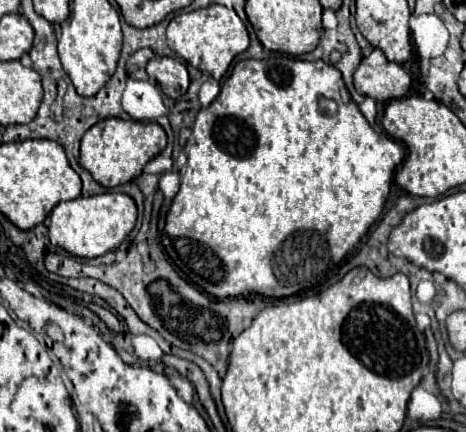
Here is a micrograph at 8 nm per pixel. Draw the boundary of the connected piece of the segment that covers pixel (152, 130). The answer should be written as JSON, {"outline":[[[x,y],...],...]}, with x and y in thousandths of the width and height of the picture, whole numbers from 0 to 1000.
{"outline":[[[223,275],[193,294],[172,336],[172,387],[189,391],[206,424],[219,433],[249,433],[292,414],[309,382],[356,340],[356,308],[335,280],[283,280],[283,275]]]}

